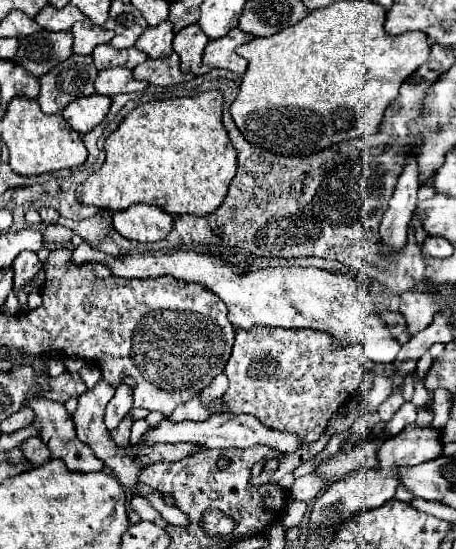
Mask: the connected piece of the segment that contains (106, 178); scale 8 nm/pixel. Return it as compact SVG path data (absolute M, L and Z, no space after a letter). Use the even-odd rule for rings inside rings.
M219 91L199 93L195 97L181 97L169 101L151 101L133 109L123 123L105 141L105 163L99 171L91 173L87 181L77 187L77 201L95 205L107 211L121 211L133 203L149 203L171 215L209 215L223 203L229 183L235 177L237 153L231 147L227 131L221 123L223 95ZM177 207L193 207L193 211L177 211Z

